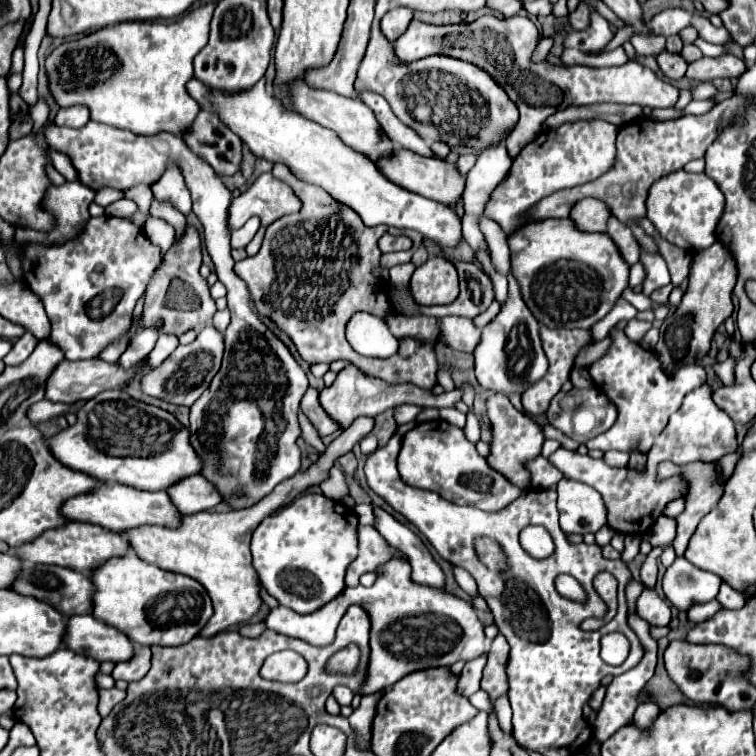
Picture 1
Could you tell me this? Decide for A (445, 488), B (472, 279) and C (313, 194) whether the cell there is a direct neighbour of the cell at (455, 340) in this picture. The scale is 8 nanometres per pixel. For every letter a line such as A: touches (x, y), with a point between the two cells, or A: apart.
A: apart
B: touches (456, 315)
C: touches (437, 330)

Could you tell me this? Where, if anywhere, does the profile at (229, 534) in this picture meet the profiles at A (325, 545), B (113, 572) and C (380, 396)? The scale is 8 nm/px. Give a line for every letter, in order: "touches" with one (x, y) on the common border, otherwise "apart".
A: touches (254, 530)
B: touches (182, 574)
C: touches (354, 420)

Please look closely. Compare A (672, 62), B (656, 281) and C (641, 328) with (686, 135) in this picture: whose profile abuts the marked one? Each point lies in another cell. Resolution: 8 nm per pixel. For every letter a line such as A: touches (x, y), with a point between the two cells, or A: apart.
A: apart
B: touches (644, 250)
C: apart

